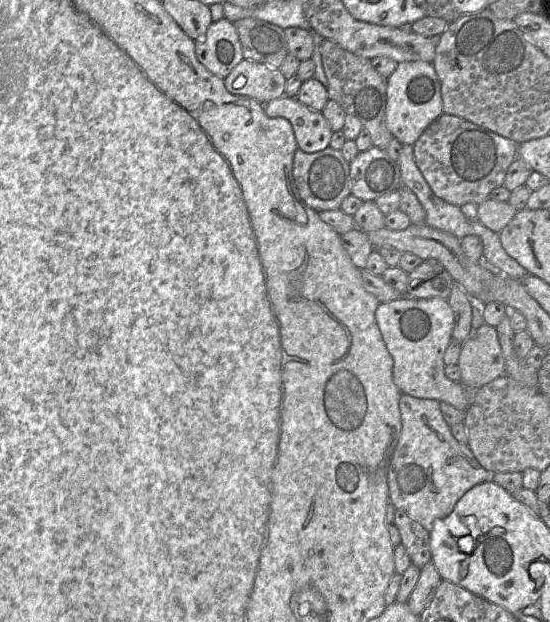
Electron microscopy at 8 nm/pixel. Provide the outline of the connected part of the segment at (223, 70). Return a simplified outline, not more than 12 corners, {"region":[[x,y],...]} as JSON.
{"region":[[225,18],[194,41],[199,62],[225,79],[244,59]]}

